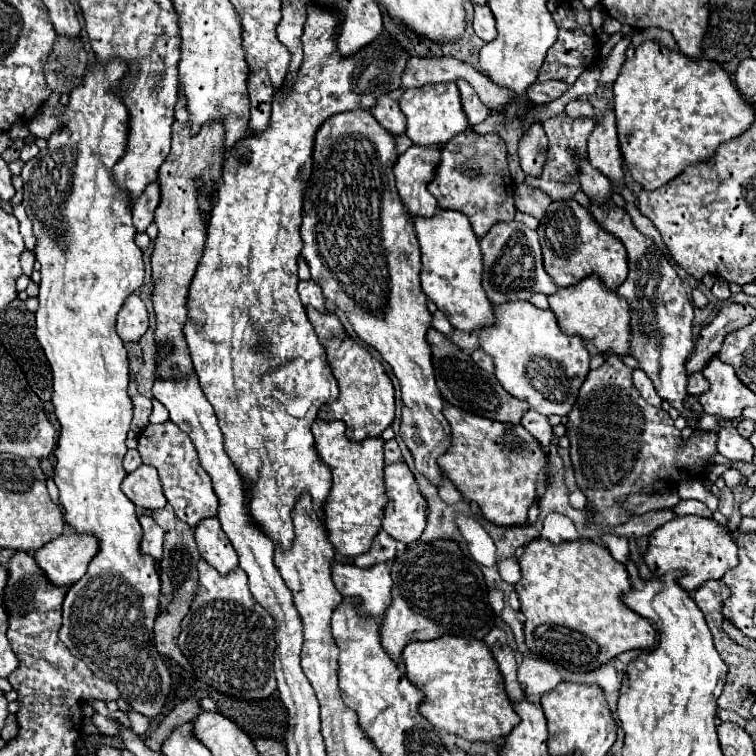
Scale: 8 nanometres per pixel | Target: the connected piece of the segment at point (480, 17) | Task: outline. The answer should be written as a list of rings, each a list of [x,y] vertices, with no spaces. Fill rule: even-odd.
[[[475,6],[475,16],[473,16],[473,30],[483,42],[491,42],[497,36],[495,30],[495,18],[493,12],[487,6]]]

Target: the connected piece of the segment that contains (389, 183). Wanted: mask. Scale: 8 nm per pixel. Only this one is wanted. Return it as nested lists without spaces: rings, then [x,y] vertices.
[[[359,108],[327,118],[315,138],[313,174],[303,200],[301,238],[305,246],[301,256],[307,260],[311,278],[319,282],[323,296],[345,312],[357,336],[375,348],[399,378],[403,400],[401,438],[415,458],[415,468],[433,484],[437,484],[443,478],[443,472],[435,460],[447,450],[451,442],[451,430],[441,412],[443,398],[435,386],[431,350],[425,342],[425,334],[431,326],[431,314],[427,310],[427,298],[419,288],[419,242],[415,238],[409,210],[403,206],[395,188],[395,162],[395,138],[375,120],[371,110]]]

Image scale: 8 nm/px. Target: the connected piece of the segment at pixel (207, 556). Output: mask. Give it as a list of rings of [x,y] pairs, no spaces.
[[[217,516],[203,518],[195,526],[195,542],[197,542],[197,550],[199,550],[201,558],[207,560],[213,568],[217,568],[219,574],[227,574],[229,570],[239,566],[237,554],[229,542],[229,538],[221,530]]]

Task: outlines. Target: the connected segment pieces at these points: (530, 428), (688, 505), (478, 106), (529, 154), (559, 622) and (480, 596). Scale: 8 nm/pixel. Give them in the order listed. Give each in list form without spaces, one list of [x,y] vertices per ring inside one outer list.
[[[529,410],[529,412],[521,418],[521,426],[523,426],[527,432],[531,432],[543,448],[547,448],[547,446],[551,444],[551,440],[553,440],[551,424],[547,422],[547,418],[545,418],[543,414],[537,414],[535,410]]]
[[[679,500],[679,504],[673,506],[673,512],[677,516],[689,516],[689,514],[695,514],[695,516],[703,516],[703,518],[711,518],[711,510],[699,502],[699,500]]]
[[[457,82],[457,88],[461,94],[461,106],[463,106],[463,112],[467,116],[469,126],[473,128],[473,126],[481,124],[489,116],[489,108],[477,98],[477,94],[473,94],[473,90],[467,82]]]
[[[531,126],[529,132],[523,134],[519,142],[519,158],[521,158],[521,168],[525,176],[539,178],[543,172],[543,164],[547,158],[547,148],[549,142],[545,138],[543,126]]]
[[[537,538],[523,548],[523,554],[517,560],[521,566],[521,580],[515,586],[515,592],[521,602],[521,612],[527,618],[523,624],[525,642],[529,650],[539,658],[565,670],[591,672],[593,668],[605,664],[607,660],[615,658],[625,650],[653,648],[657,634],[651,622],[641,618],[639,614],[633,614],[633,610],[629,610],[619,598],[621,592],[631,588],[627,570],[611,556],[605,546],[589,540],[569,540],[553,544],[545,538]]]
[[[433,540],[409,546],[391,564],[393,576],[393,600],[383,616],[381,642],[385,652],[397,662],[403,648],[413,640],[435,640],[443,634],[463,636],[463,638],[485,638],[495,626],[495,612],[487,600],[487,584],[481,574],[481,566],[467,558],[455,540]]]

